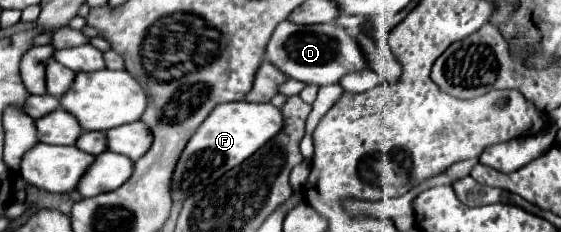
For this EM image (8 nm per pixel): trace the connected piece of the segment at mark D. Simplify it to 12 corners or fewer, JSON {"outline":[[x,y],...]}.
{"outline":[[280,22],[266,60],[316,86],[368,68],[346,28]]}

